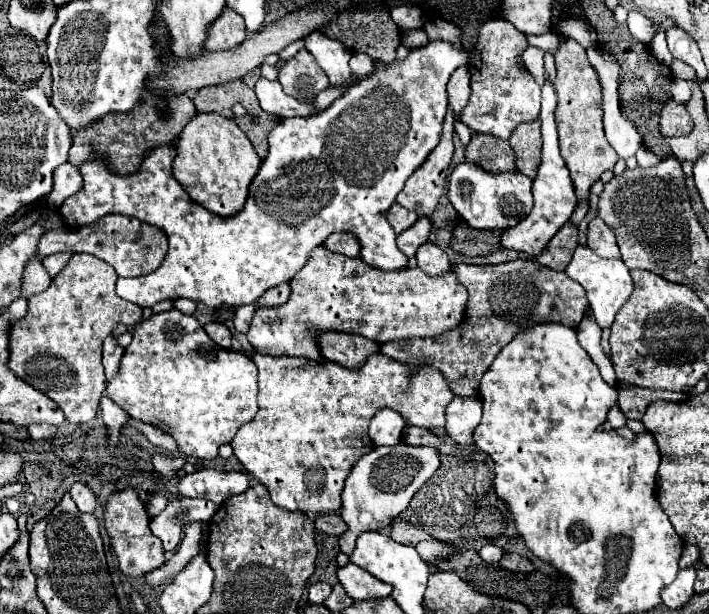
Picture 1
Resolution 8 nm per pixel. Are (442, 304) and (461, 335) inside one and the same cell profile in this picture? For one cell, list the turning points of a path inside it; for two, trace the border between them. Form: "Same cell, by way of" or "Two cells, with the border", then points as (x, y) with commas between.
Two cells, with the border (382, 344), (415, 337), (437, 337), (437, 335), (453, 330), (461, 323), (464, 319), (468, 295), (463, 285), (457, 281), (456, 275), (452, 270)

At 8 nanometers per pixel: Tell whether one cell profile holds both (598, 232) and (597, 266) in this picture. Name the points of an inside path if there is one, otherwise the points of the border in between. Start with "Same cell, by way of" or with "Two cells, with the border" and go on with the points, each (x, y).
Two cells, with the border (588, 246), (589, 249), (592, 249), (597, 255), (599, 255), (599, 257), (613, 259), (620, 258)

